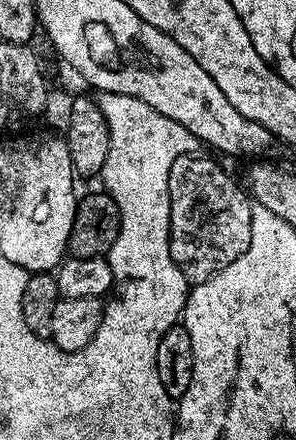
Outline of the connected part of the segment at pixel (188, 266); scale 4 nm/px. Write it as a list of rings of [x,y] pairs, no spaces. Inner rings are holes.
[[[184,153],[175,159],[167,179],[171,207],[169,250],[190,283],[206,281],[223,267],[231,267],[251,243],[253,205],[246,190],[229,178],[223,166],[201,156]]]

